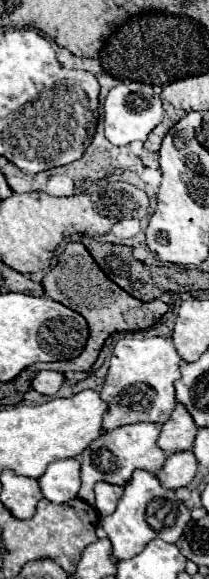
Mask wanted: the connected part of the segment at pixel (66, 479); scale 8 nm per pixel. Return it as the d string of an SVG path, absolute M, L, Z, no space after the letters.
M75 458L53 462L39 478L43 496L55 504L75 498L79 492L79 462Z

